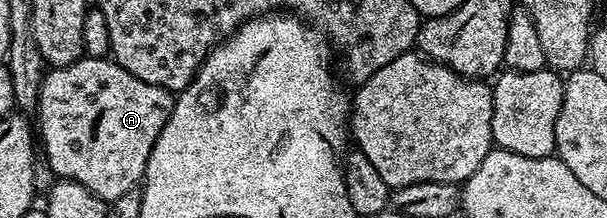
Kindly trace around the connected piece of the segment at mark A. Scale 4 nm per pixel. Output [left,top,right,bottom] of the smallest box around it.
[38,57,173,201]

